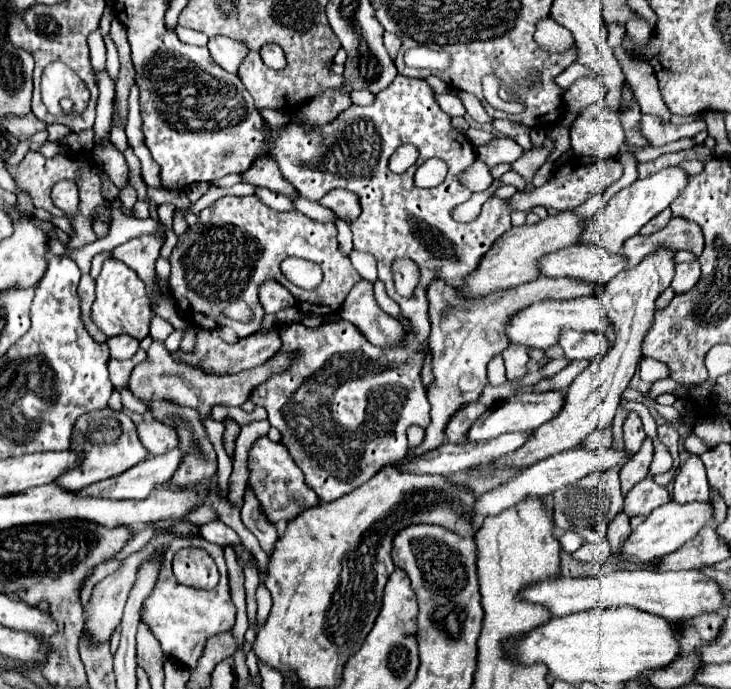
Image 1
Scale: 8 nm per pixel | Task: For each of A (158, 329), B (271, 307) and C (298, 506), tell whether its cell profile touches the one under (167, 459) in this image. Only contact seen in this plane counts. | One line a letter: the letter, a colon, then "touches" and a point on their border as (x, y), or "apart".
A: apart
B: apart
C: apart

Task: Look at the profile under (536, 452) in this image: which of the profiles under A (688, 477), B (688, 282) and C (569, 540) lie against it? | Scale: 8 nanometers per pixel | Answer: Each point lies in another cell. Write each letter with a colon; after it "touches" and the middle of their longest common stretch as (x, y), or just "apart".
A: apart
B: touches (673, 275)
C: apart

